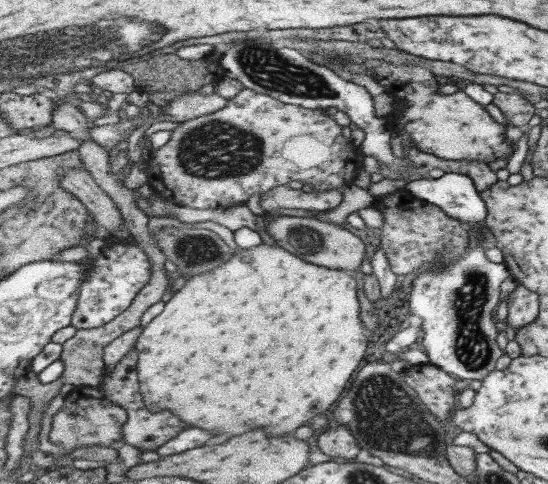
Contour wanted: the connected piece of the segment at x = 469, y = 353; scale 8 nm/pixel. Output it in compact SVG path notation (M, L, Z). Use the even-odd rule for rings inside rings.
M482 241L472 243L473 247L470 243L464 253L445 265L445 270L422 271L412 280L409 309L422 319L422 344L429 363L456 378L482 381L505 354L496 341L501 325L495 319L495 312L502 301L502 281L508 279L511 271L508 264L493 263L486 257Z

